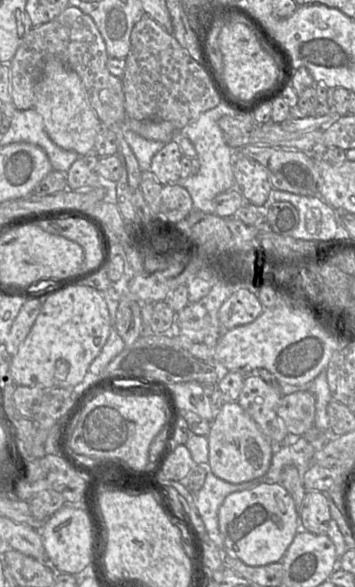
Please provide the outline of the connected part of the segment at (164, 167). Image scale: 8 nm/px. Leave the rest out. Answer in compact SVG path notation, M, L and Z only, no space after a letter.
M171 140L152 159L150 171L162 185L180 180L182 151L177 140Z

